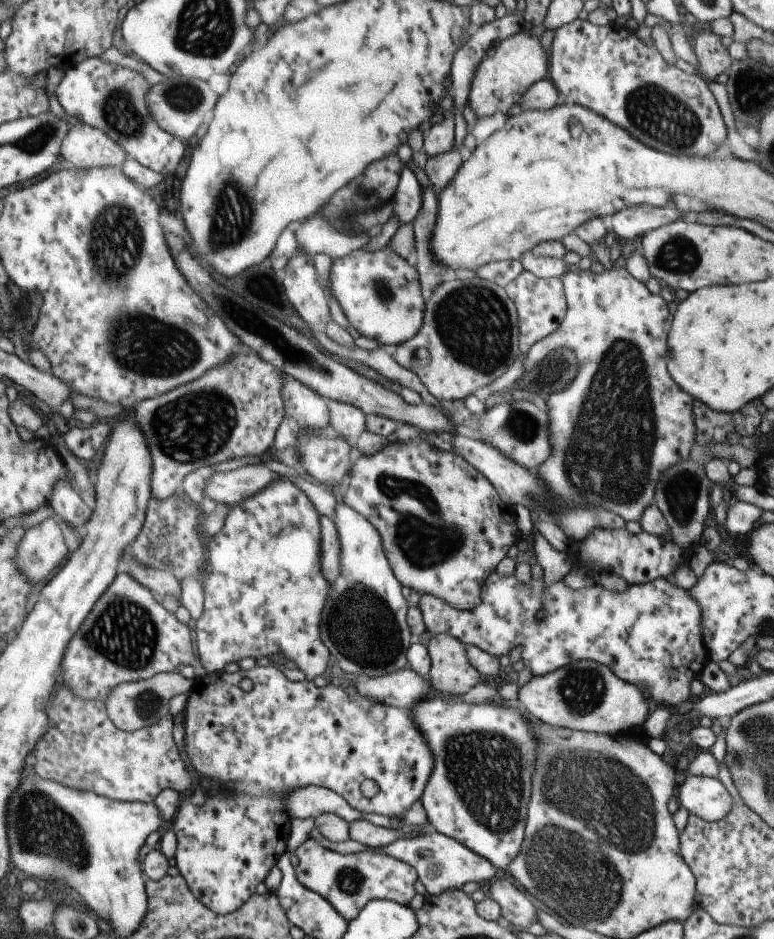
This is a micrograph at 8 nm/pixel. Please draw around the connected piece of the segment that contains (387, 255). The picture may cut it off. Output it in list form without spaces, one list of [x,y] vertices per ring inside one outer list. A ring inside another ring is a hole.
[[[390,244],[386,248],[376,248],[376,250],[358,248],[348,256],[334,260],[330,268],[330,294],[340,304],[348,322],[362,336],[377,340],[383,347],[397,348],[403,342],[414,338],[422,328],[426,302],[420,290],[419,272],[404,258],[400,258],[390,248]]]

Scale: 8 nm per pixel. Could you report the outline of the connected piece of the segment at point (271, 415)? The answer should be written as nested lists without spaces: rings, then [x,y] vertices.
[[[243,343],[226,364],[210,368],[204,378],[196,378],[196,382],[188,382],[159,394],[154,398],[137,402],[130,410],[131,418],[144,430],[144,438],[148,442],[148,450],[152,454],[152,476],[150,479],[151,498],[166,500],[168,496],[181,492],[181,485],[186,475],[202,466],[213,466],[244,456],[259,456],[269,452],[274,447],[274,434],[285,417],[282,384],[284,376],[270,362],[260,358],[259,354],[242,352]]]

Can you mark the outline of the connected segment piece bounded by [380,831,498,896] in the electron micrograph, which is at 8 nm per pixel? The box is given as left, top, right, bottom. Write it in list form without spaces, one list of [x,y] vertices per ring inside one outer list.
[[[435,831],[412,836],[403,835],[400,838],[392,839],[392,844],[380,847],[380,850],[392,858],[404,860],[413,866],[420,882],[424,884],[426,892],[430,896],[461,889],[468,882],[486,886],[489,880],[496,876],[498,870],[486,858],[468,850],[464,844]]]

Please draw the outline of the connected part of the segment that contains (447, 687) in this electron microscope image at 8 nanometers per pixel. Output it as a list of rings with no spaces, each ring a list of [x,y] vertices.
[[[434,634],[427,646],[430,658],[430,682],[432,687],[444,694],[466,694],[482,681],[479,670],[472,666],[465,645],[449,634]]]

